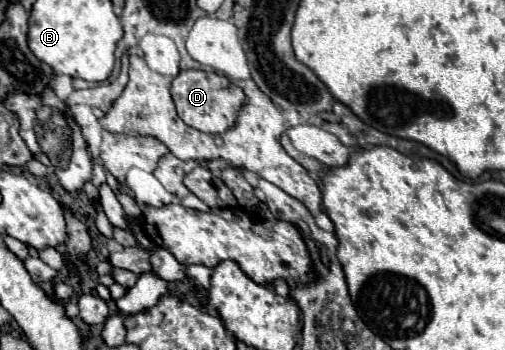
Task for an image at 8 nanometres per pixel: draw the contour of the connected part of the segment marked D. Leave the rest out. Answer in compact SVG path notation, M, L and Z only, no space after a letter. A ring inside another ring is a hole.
M201 69L181 71L171 83L171 97L175 101L177 115L189 127L203 133L225 133L227 129L235 127L239 109L245 105L245 93L239 85L229 81L225 75Z

